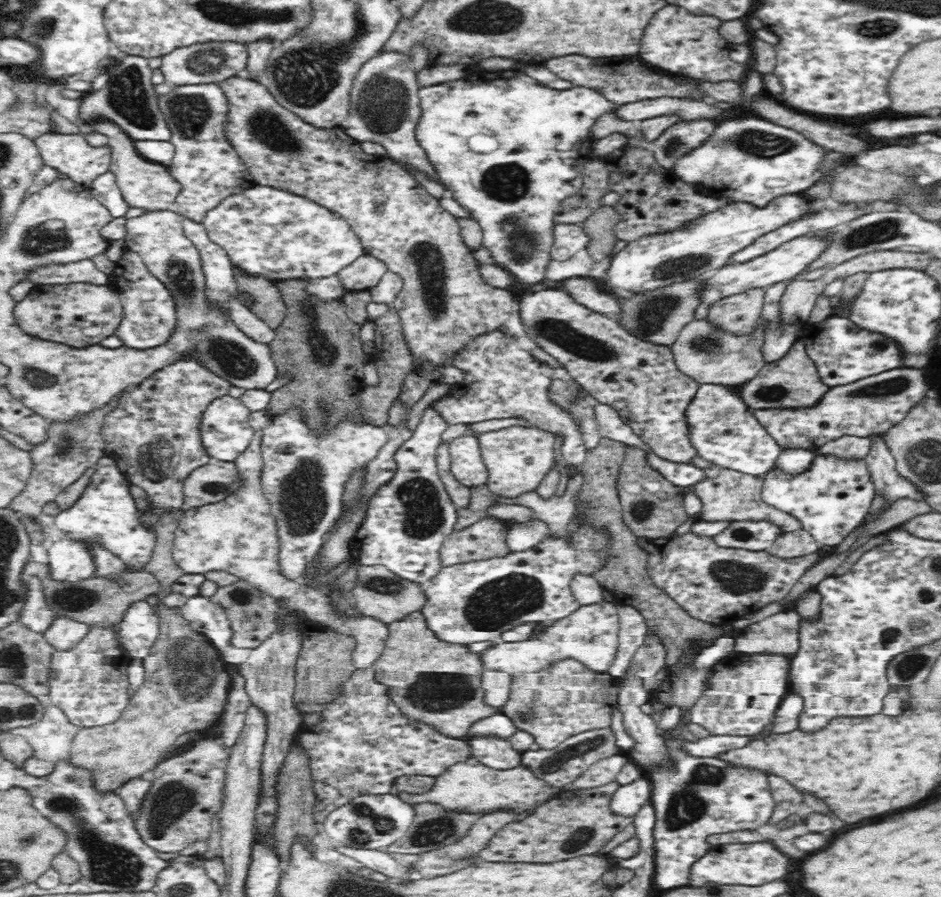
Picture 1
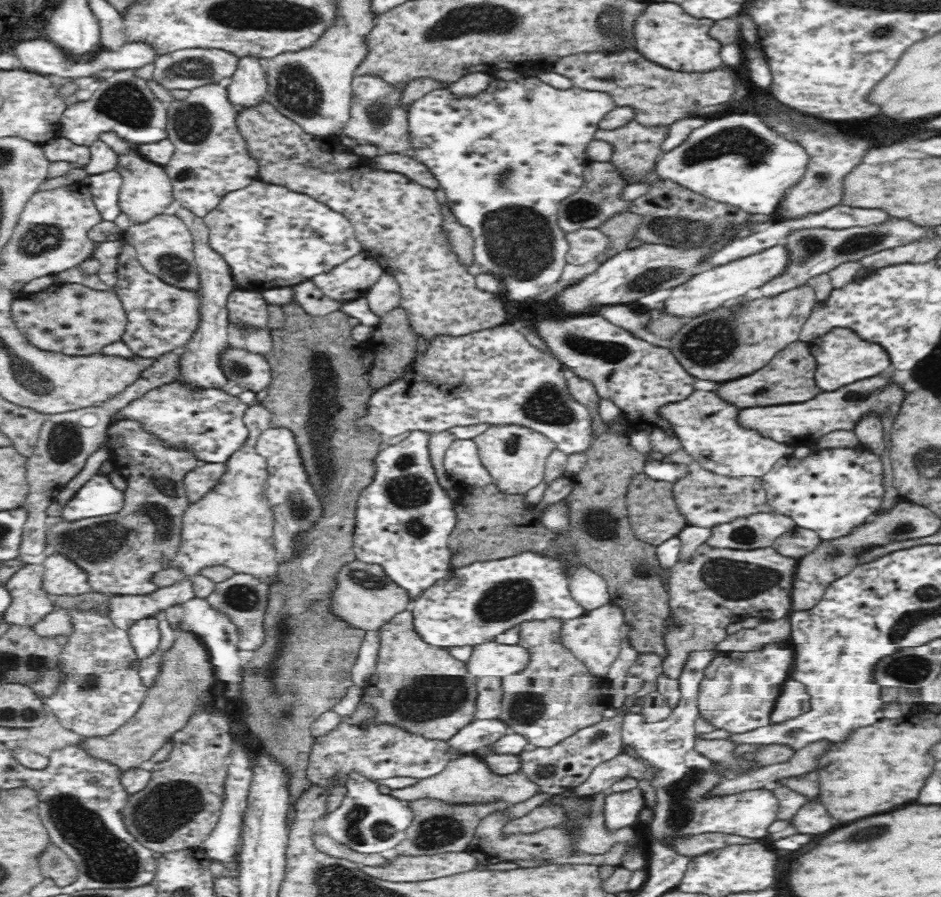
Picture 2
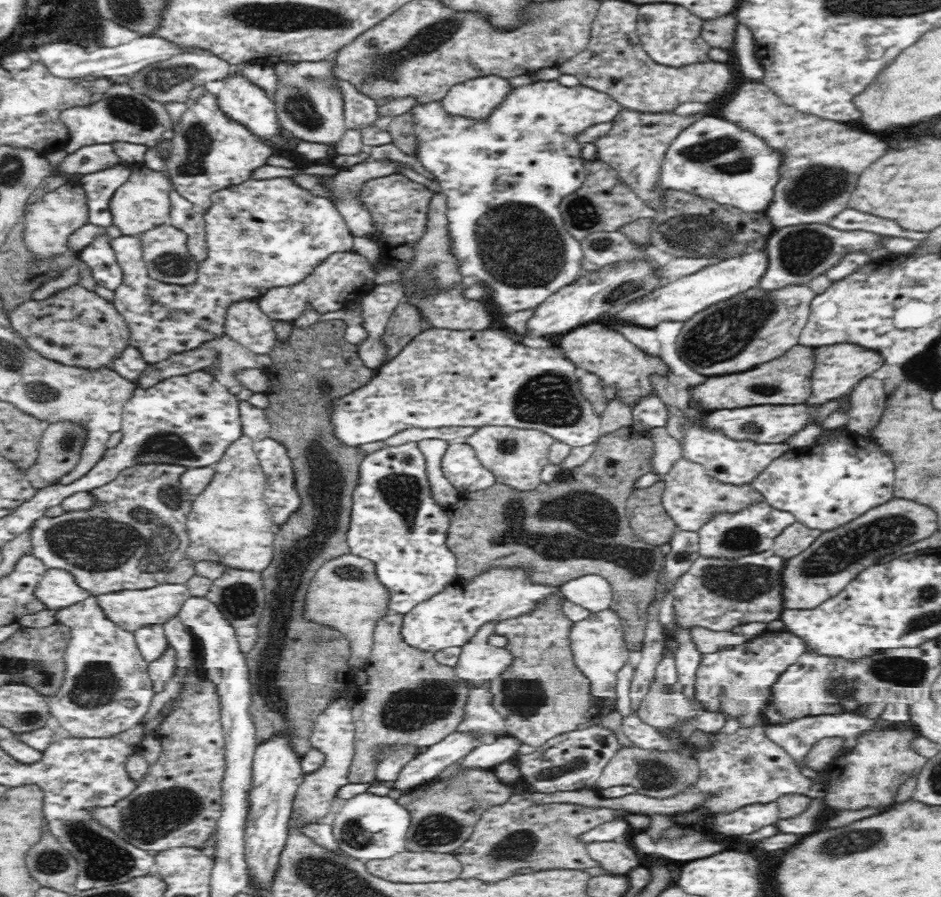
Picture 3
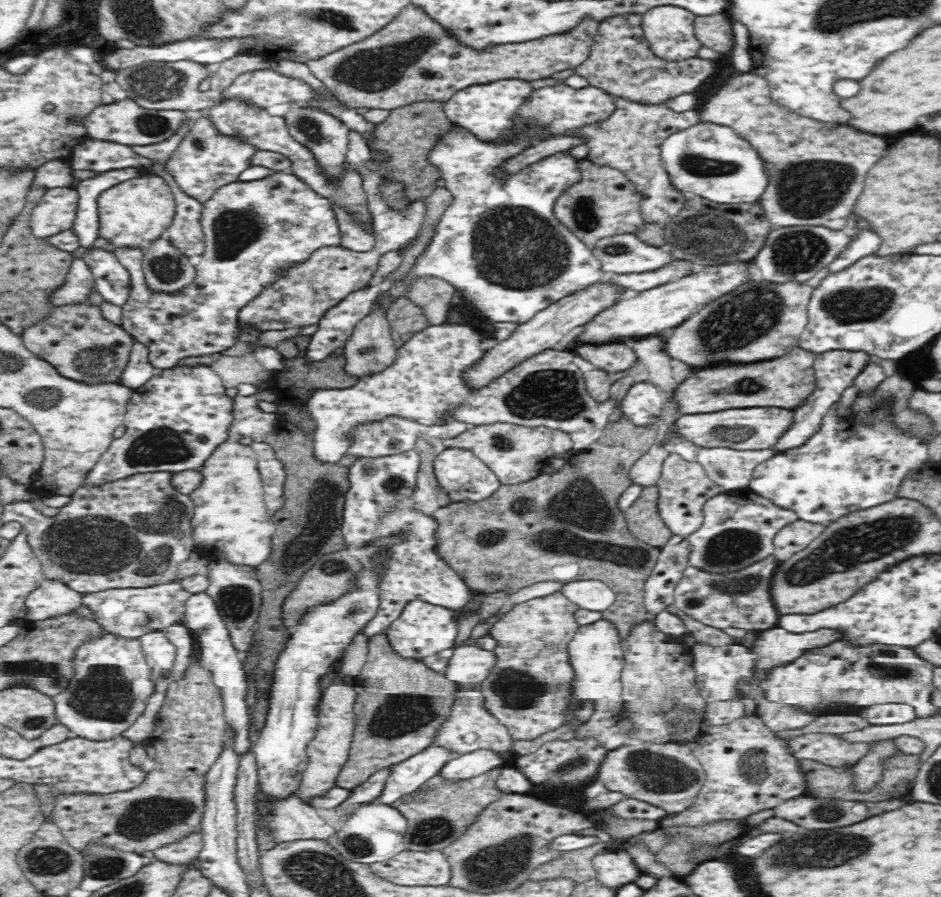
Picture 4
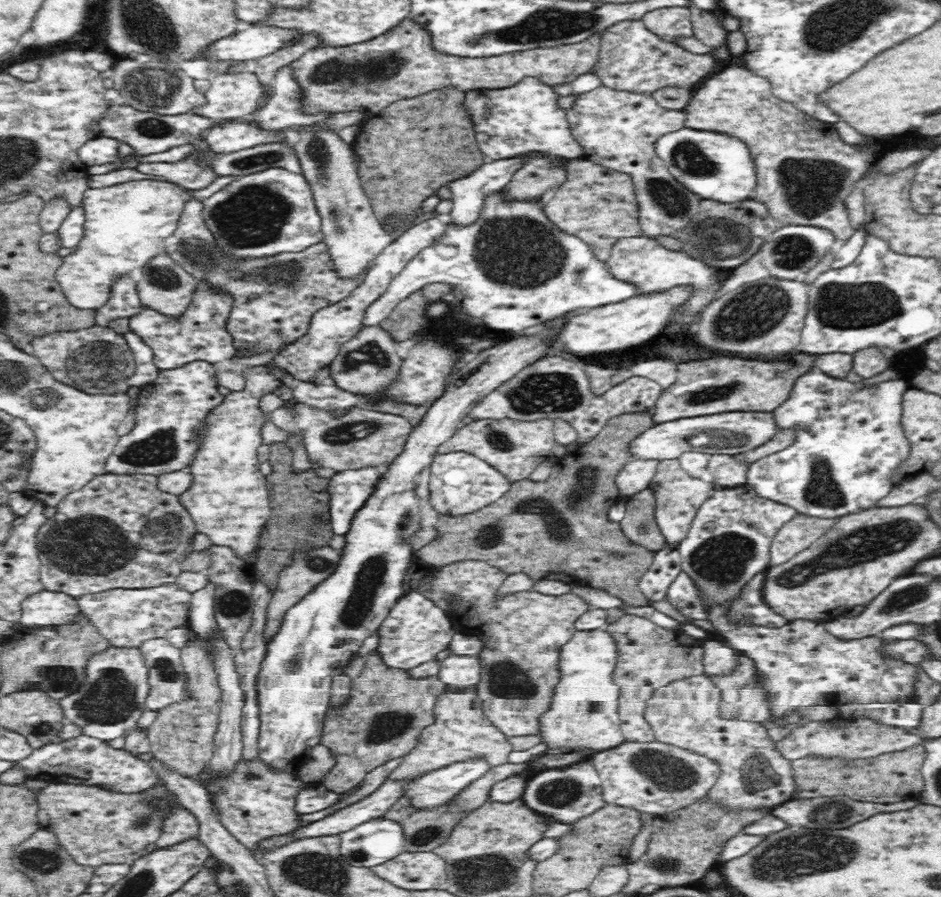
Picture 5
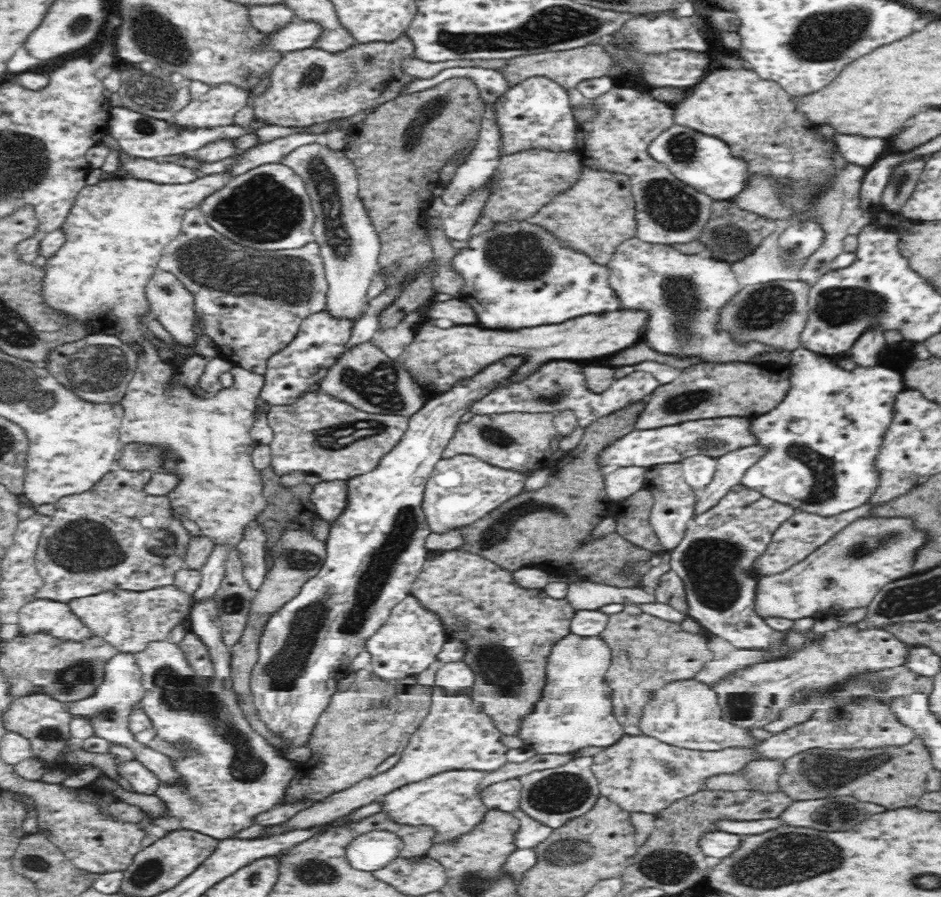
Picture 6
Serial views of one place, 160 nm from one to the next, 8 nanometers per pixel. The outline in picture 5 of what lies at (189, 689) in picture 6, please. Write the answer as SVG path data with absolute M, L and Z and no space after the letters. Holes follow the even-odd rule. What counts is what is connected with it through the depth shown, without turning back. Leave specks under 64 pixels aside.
M166 637L146 640L139 646L149 672L149 693L145 709L160 711L162 708L180 702L186 697L187 674L183 671L181 649L174 647ZM260 758L242 760L228 778L214 780L208 790L216 796L219 822L232 836L250 850L261 850L259 844L272 837L291 835L304 826L300 813L296 811L296 796L304 788L295 774L271 769Z

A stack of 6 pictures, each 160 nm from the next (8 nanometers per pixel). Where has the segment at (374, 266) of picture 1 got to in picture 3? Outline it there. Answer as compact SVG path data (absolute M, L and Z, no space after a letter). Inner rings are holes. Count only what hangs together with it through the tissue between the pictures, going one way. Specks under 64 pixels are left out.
M338 252L322 261L310 276L302 282L280 288L270 288L263 301L264 313L272 322L286 321L293 323L302 315L306 304L310 304L317 312L334 312L356 303L361 303L363 296L372 291L375 286L377 270L374 269L367 258L352 252Z

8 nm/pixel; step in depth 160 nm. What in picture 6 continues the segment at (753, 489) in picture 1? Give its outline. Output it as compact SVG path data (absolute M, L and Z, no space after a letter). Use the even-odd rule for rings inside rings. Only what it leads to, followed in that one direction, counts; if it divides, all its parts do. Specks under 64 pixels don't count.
M682 463L657 464L647 468L643 488L650 491L654 504L651 508L649 523L659 539L659 544L666 551L676 548L684 538L689 520L695 516L695 504L698 492L683 477Z

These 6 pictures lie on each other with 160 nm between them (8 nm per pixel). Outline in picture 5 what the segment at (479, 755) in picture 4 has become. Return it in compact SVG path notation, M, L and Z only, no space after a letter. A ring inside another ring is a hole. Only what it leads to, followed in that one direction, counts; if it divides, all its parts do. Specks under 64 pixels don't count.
M469 759L431 771L407 784L405 796L416 809L436 809L450 804L462 788L482 779L491 766L482 759Z

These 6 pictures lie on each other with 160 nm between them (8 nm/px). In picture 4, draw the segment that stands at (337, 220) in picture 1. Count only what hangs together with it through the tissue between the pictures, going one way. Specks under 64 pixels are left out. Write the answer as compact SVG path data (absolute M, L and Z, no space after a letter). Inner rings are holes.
M278 171L262 180L225 184L202 207L200 224L205 255L195 260L196 278L182 291L162 293L148 287L143 272L144 247L119 247L113 252L130 274L131 290L128 300L121 306L121 326L135 341L146 345L148 360L159 372L180 365L188 356L214 355L234 346L238 341L238 311L241 308L258 298L287 268L306 262L316 249L326 245L341 246L341 232L332 203L290 172Z

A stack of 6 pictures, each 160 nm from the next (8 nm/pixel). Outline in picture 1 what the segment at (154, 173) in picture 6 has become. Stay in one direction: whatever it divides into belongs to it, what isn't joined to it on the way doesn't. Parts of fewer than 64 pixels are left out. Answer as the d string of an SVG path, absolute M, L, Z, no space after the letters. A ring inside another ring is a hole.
M218 83L192 84L182 87L175 86L167 94L157 94L157 99L160 111L171 130L169 141L175 146L175 155L168 169L181 185L181 191L175 200L178 206L177 213L190 220L201 222L205 214L210 209L216 208L226 197L255 185L255 180L248 167L230 141L226 139L225 128L222 127L226 114L228 114L225 92Z

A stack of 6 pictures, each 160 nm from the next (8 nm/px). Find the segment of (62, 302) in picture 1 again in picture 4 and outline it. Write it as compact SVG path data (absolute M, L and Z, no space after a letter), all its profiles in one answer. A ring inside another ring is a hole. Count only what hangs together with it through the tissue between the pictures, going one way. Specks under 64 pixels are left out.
M88 300L82 304L54 306L48 316L26 328L20 336L28 350L47 360L60 375L89 384L90 388L98 388L98 384L118 384L122 370L128 368L135 343L121 325L106 321L101 308Z

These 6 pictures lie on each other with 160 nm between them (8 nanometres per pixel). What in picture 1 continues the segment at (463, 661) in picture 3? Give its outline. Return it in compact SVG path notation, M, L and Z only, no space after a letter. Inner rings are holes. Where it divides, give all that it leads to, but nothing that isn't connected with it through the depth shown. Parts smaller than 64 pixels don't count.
M604 600L596 604L582 604L564 619L545 624L538 634L532 633L528 640L495 643L483 651L481 661L486 669L507 672L512 676L524 676L538 672L542 664L550 660L574 658L594 672L608 672L613 665L619 647L619 616L615 603Z

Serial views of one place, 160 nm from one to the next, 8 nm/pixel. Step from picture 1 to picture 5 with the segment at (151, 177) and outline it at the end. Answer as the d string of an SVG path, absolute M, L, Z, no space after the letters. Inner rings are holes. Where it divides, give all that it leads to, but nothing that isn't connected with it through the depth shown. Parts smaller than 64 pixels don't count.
M130 180L102 188L88 187L83 191L82 205L85 210L83 237L76 252L64 257L62 265L56 272L59 287L67 302L76 308L93 308L97 310L110 300L110 290L114 280L119 277L139 273L142 268L164 252L164 240L177 230L179 218L183 209L194 199L182 190L182 186L158 180Z

